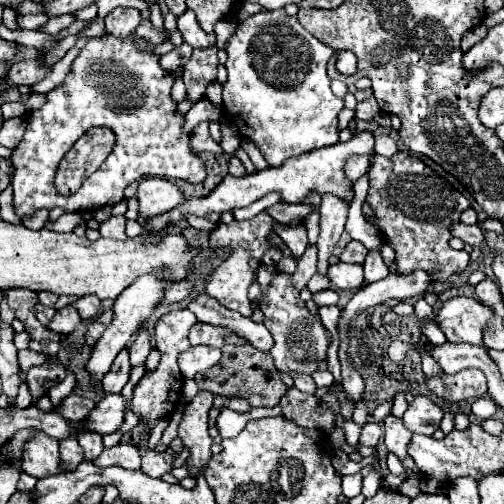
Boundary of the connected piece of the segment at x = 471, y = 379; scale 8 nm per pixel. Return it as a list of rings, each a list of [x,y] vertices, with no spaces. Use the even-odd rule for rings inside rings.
[[[464,369],[454,375],[440,375],[426,379],[428,389],[446,401],[480,399],[488,395],[486,377],[480,369]]]

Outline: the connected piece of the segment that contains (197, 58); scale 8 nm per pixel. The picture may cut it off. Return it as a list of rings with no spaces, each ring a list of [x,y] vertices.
[[[218,47],[194,49],[190,61],[182,67],[182,81],[186,85],[188,101],[196,103],[206,97],[206,89],[216,83],[216,67],[218,67]]]

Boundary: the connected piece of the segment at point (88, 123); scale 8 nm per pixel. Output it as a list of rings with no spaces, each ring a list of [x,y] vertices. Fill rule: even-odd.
[[[142,21],[134,35],[126,39],[112,35],[88,39],[72,63],[66,81],[48,93],[48,101],[42,109],[30,111],[26,133],[12,153],[14,209],[20,219],[34,215],[38,209],[50,211],[54,207],[62,207],[68,213],[94,213],[104,205],[120,203],[124,189],[144,175],[174,177],[190,183],[206,179],[202,161],[188,147],[188,135],[182,133],[184,117],[176,113],[176,103],[170,99],[174,85],[172,73],[158,65],[158,55],[150,49],[136,47],[132,43],[134,37],[146,37],[150,43],[160,45],[168,39],[168,33],[160,33],[150,21]],[[92,127],[108,127],[114,131],[116,143],[112,153],[76,193],[58,195],[54,187],[58,163],[78,137]]]

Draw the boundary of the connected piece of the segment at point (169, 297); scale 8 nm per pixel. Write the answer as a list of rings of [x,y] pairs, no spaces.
[[[180,281],[180,283],[174,283],[172,287],[168,287],[168,289],[166,289],[166,297],[164,297],[162,305],[176,303],[176,301],[182,301],[184,297],[188,297],[188,295],[190,295],[190,291],[192,291],[192,285],[190,285],[190,283],[184,283],[184,281]]]

